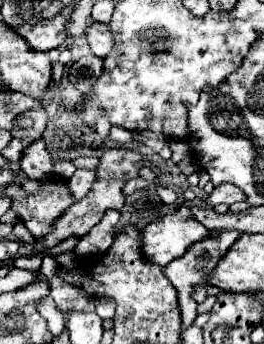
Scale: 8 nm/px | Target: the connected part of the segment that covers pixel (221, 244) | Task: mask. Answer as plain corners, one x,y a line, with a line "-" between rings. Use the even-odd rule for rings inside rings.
222,231
222,233
216,233
202,239
202,241
196,241
194,245
190,245
190,249
186,249
186,253
174,261
170,261
170,265
164,267
164,273
166,277
172,281
172,285
176,287
178,291
178,301
180,301
180,311
182,311
182,327
190,327
192,321
196,319
196,303
192,299
192,283
206,283
208,277
212,275
212,271
216,269
216,263
226,255
226,251
230,249
230,245
240,237
238,231

